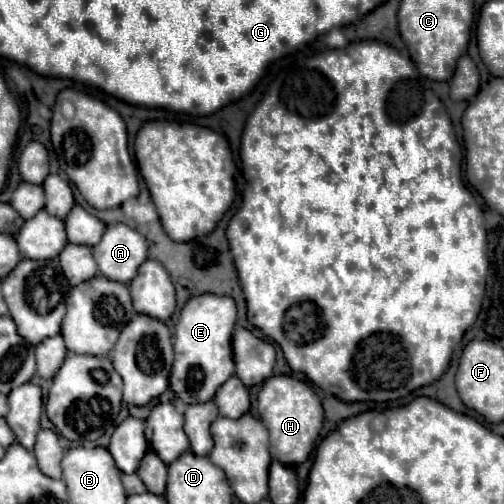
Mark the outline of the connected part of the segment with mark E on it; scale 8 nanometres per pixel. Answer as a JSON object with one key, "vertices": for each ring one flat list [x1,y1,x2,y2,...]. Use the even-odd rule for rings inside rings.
{"vertices":[[198,294,192,296,176,324,174,336,174,364,170,374,170,388,184,404,198,404,204,400,212,400,216,388,234,374,232,360,232,330,236,324,236,304,230,296,216,294]]}

